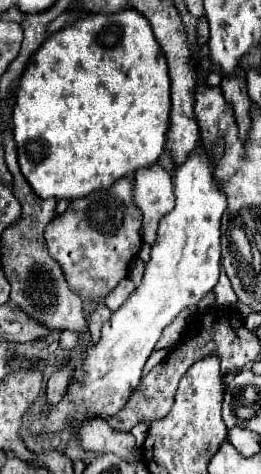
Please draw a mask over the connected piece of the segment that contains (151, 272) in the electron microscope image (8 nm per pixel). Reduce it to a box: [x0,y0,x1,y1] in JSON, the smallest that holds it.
[30,135,226,435]

